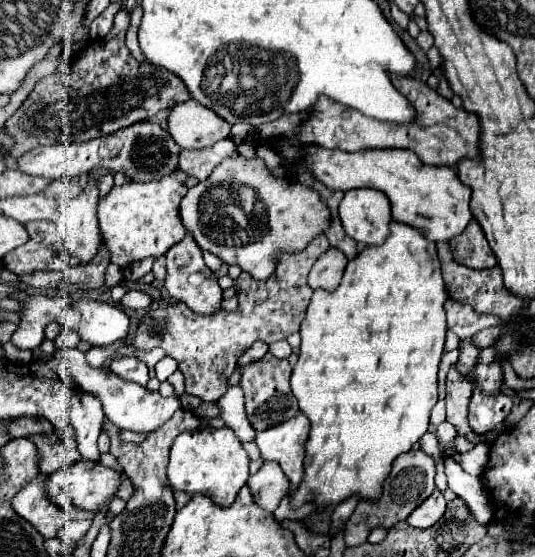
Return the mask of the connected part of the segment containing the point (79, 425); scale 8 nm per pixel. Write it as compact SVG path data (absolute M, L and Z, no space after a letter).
M65 371L59 375L59 385L67 387L63 389L63 395L67 395L67 417L75 429L79 453L87 461L99 461L97 437L105 421L99 399L95 399L95 395L87 395L87 391L79 391L79 387L75 387L75 381L71 381Z

